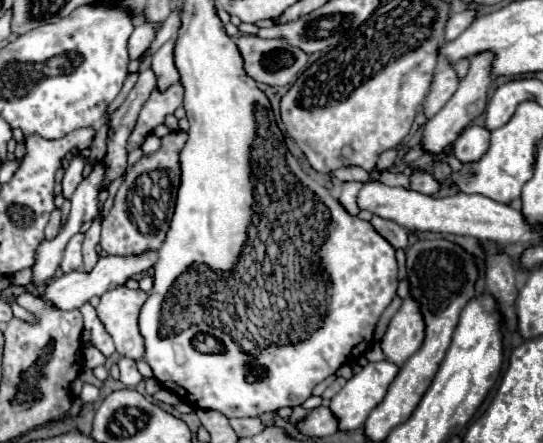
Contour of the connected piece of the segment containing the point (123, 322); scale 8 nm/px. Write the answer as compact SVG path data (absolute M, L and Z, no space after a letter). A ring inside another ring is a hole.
M117 286L105 292L97 306L97 314L111 334L117 352L133 360L143 358L143 338L137 328L137 318L145 300L147 294L143 290Z

